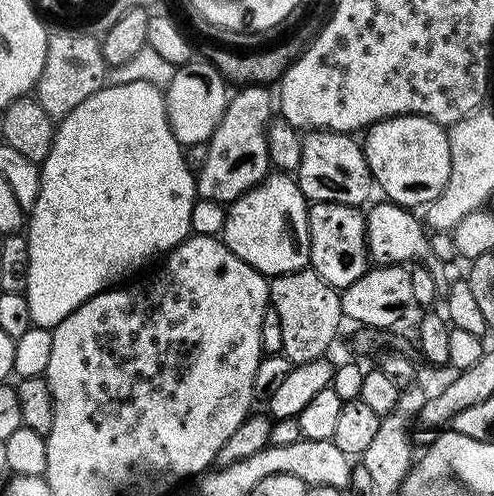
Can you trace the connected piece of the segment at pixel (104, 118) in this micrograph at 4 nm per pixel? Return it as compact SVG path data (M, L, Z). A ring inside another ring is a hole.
M145 80L133 81L131 84L104 85L100 91L93 93L93 97L85 97L77 109L58 120L55 129L55 139L51 143L51 151L44 157L39 169L41 185L37 193L37 201L29 208L29 218L25 223L25 236L27 239L27 288L26 296L29 305L29 317L32 324L37 327L53 329L69 313L73 313L85 301L89 301L97 293L114 288L126 275L147 267L155 258L166 256L167 252L177 246L181 240L192 234L191 214L195 211L197 196L195 193L195 175L193 167L187 164L184 148L173 137L171 126L167 120L167 100L164 92Z

